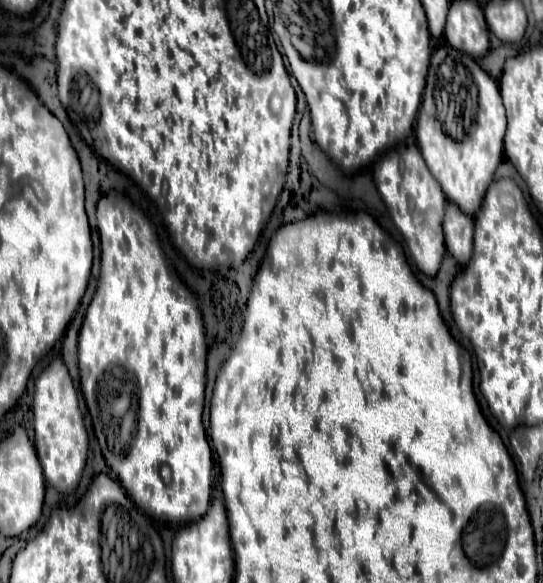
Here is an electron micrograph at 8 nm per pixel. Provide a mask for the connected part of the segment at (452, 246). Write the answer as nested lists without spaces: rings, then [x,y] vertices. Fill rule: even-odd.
[[[448,205],[444,215],[444,239],[448,253],[460,265],[466,265],[472,257],[472,235],[474,235],[472,219],[460,213],[456,205]]]

